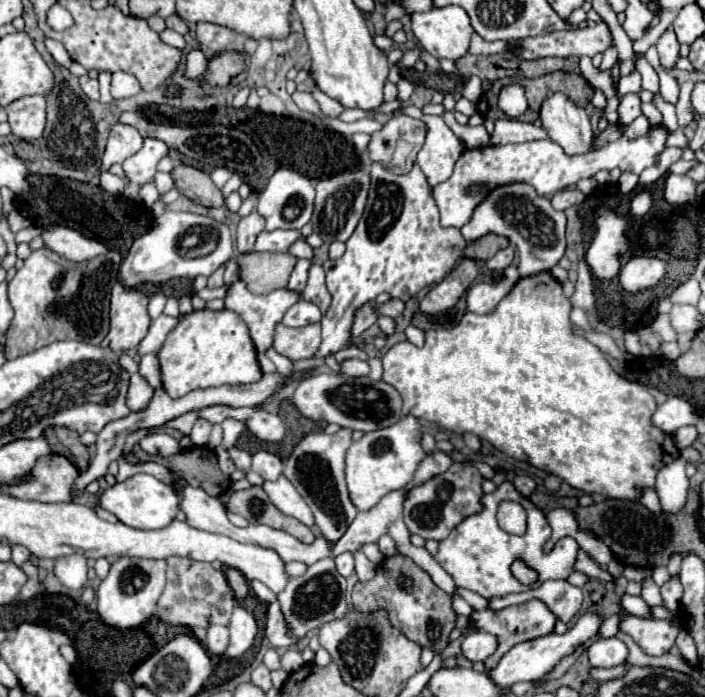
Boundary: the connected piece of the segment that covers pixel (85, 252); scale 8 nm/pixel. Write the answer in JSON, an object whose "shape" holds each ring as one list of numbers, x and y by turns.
{"shape":[[55,227,51,231,43,231,41,233,45,247,59,253,61,257,69,259,69,261,89,261,97,255,107,253,105,245,101,245,99,241,87,239,83,237,79,231,73,231,69,227]]}

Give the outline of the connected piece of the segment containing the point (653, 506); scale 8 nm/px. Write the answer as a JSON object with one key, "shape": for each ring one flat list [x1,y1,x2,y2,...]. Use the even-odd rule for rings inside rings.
{"shape":[[643,487,641,489,641,497,639,497,639,503,645,505,649,511,653,513,659,513,661,511,661,505,659,505,659,499,657,499,657,493,649,487]]}

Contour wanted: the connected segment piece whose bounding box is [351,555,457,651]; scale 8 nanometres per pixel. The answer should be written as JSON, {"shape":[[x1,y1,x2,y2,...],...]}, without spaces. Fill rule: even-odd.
{"shape":[[405,555,387,557,379,567,377,575,367,583,355,583,351,595,353,607,361,613,375,613,385,609,393,627,397,627,407,639,421,647,441,651,447,647,447,639,455,629,455,611,451,609,451,597,437,589,429,573,425,573,413,559]]}

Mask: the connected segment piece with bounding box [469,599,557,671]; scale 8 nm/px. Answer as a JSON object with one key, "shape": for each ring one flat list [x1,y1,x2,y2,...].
{"shape":[[531,599,531,601,523,603,523,605,511,605,511,607,505,607,505,609,499,609,499,611,489,609,489,607,487,607,487,609,481,609,481,611,473,609,471,615,469,615,469,625,471,625,473,629,495,635,495,637,497,637,497,643,499,643,499,645,497,645,497,651,493,653,493,657,487,657,487,659,483,661,485,671,493,669,493,665,497,665,497,661,499,661,513,645,553,633,555,621,557,621,557,617,547,609,547,605,545,605,543,601,537,601,537,599]]}

